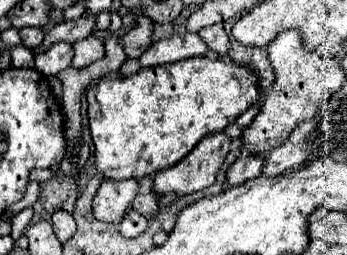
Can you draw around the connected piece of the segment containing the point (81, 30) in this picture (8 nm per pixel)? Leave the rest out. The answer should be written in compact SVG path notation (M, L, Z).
M81 16L81 18L77 18L77 20L67 20L67 22L55 24L55 26L45 34L43 46L41 46L41 48L35 48L33 54L41 54L41 52L45 52L49 46L53 46L53 42L61 42L61 40L73 44L75 40L81 40L81 38L89 36L91 30L93 30L93 24L95 24L95 18L87 18L87 16Z

